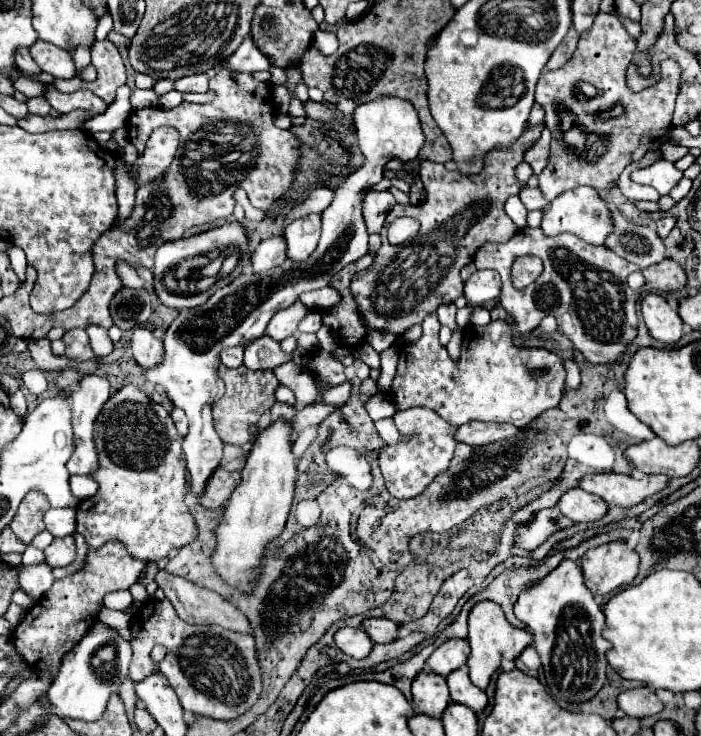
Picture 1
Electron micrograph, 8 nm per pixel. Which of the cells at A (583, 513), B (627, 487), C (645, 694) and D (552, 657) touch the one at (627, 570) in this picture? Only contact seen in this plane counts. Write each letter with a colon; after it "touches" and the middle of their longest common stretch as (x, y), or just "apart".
A: apart
B: apart
C: apart
D: touches (584, 581)

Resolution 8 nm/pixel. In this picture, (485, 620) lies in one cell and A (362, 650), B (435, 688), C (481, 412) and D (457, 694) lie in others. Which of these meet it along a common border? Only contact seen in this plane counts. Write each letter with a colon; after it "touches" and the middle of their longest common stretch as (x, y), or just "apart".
A: apart
B: apart
C: apart
D: touches (471, 680)

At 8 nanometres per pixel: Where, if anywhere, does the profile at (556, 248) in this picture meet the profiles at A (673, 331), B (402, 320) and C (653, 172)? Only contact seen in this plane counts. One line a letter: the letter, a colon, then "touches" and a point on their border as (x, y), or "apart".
A: touches (658, 290)
B: touches (494, 242)
C: apart

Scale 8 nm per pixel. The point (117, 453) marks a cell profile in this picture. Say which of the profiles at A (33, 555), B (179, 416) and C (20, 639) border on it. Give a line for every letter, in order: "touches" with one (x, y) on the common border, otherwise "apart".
A: apart
B: touches (175, 426)
C: touches (121, 545)

